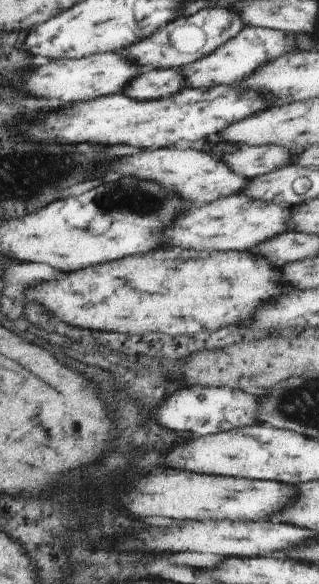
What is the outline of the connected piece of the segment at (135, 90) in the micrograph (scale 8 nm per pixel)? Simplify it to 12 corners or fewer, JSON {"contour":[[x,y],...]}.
{"contour":[[143,68],[120,92],[136,101],[185,86],[179,70]]}

